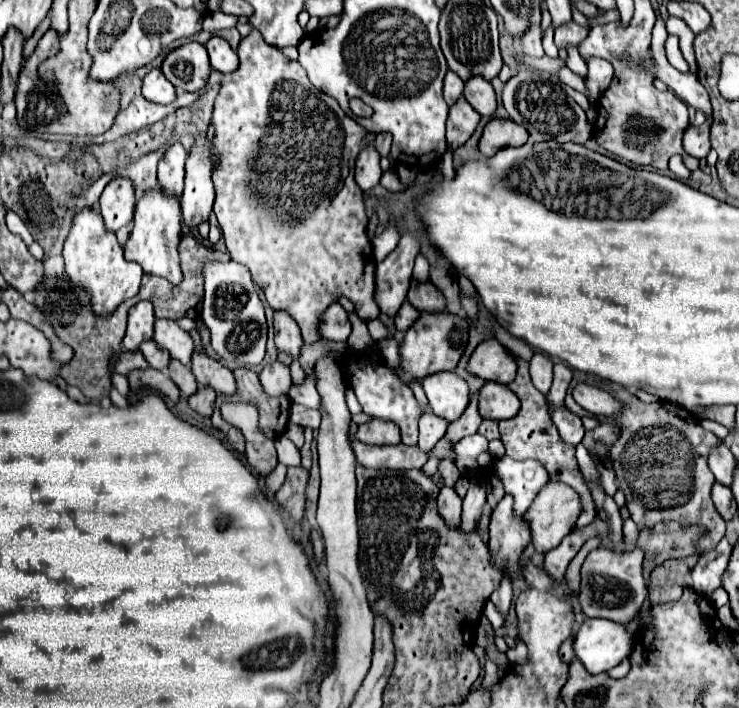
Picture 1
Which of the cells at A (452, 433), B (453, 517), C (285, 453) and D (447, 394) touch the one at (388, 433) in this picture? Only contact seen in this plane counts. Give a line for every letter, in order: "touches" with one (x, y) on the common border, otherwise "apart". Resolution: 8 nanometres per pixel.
A: apart
B: apart
C: apart
D: apart

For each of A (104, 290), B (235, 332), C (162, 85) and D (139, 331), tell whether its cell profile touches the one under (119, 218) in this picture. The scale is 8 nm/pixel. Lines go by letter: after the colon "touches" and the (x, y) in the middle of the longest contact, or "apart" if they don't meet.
A: touches (104, 224)
B: apart
C: apart
D: apart

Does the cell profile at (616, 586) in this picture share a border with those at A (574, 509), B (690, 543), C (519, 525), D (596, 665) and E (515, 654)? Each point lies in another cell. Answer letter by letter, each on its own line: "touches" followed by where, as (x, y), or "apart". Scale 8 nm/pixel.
A: apart
B: touches (642, 565)
C: apart
D: touches (606, 618)
E: apart

